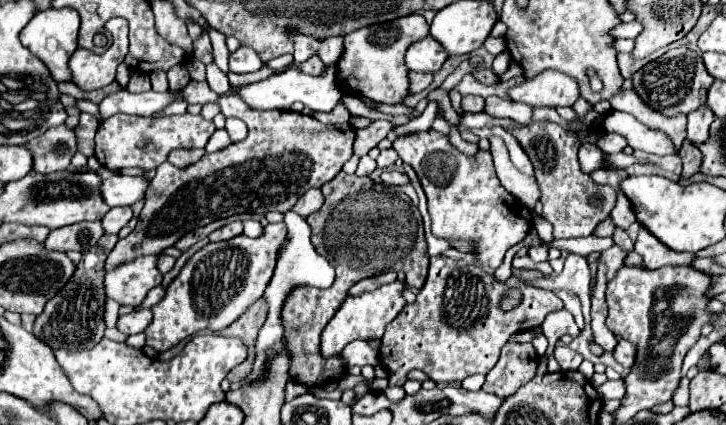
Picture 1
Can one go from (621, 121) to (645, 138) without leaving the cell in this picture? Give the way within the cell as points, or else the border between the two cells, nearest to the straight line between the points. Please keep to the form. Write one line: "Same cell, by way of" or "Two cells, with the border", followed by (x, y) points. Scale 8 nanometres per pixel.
Same cell, by way of (633, 129)

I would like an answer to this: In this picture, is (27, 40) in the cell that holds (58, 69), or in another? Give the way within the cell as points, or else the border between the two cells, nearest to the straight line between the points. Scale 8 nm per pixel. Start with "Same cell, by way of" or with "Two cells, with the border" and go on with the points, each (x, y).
Same cell, by way of (35, 42)

